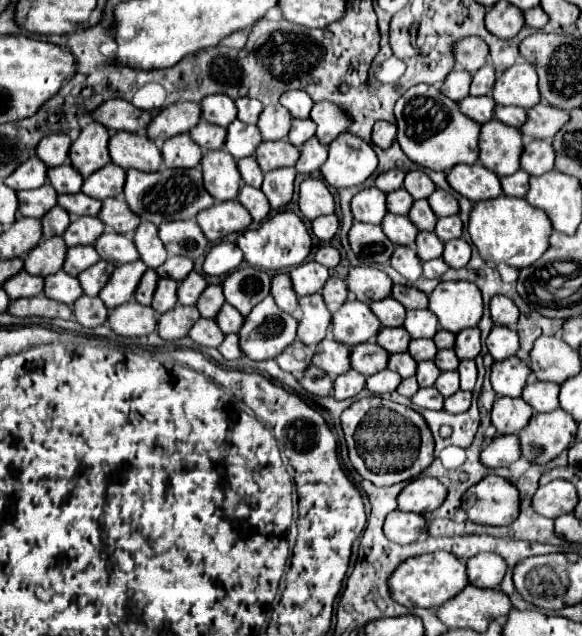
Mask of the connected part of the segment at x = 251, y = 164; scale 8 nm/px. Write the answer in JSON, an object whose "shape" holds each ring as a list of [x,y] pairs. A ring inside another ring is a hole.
{"shape":[[[244,157],[238,161],[238,169],[240,169],[240,175],[244,179],[244,183],[252,185],[252,187],[260,187],[262,185],[262,179],[264,179],[264,173],[262,169],[258,167],[256,159],[254,157]]]}

